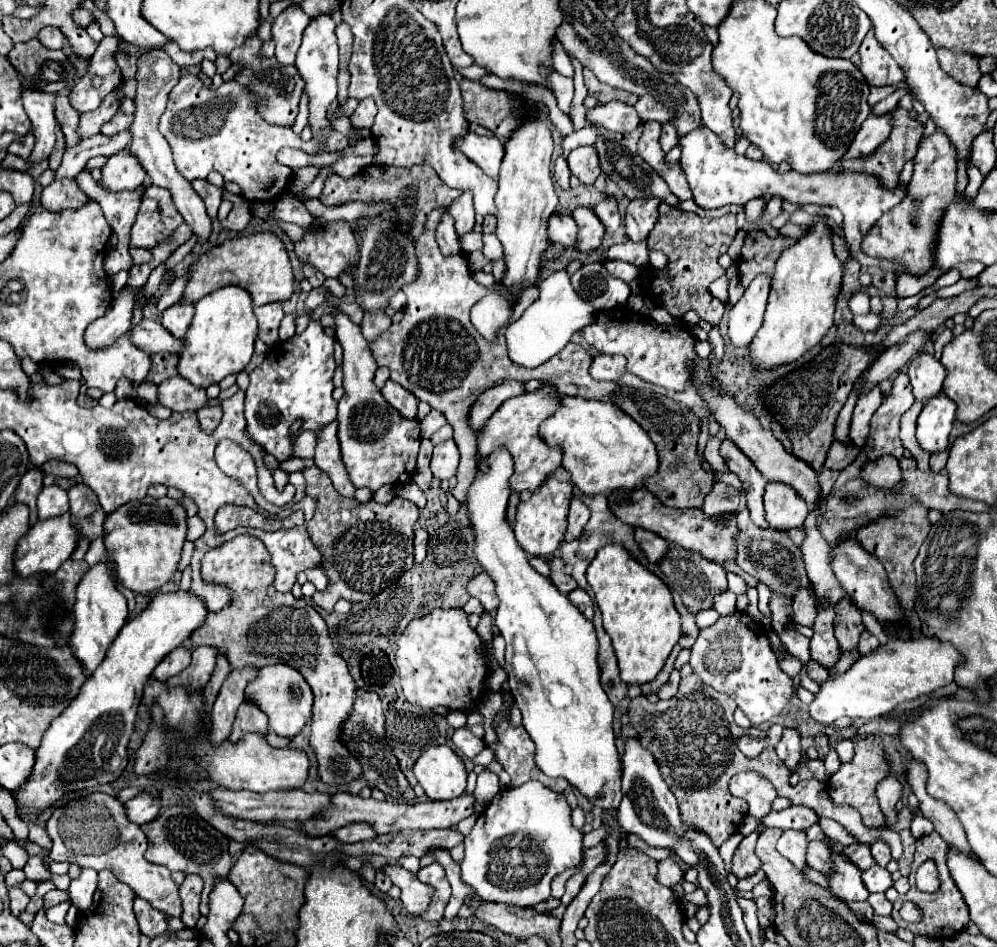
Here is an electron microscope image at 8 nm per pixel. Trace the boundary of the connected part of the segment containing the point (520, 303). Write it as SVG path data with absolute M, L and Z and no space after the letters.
M537 287L525 289L525 293L521 293L521 297L517 299L517 305L515 305L515 309L513 309L513 319L521 317L521 311L525 311L529 305L533 305L533 303L537 301L537 295L539 295Z

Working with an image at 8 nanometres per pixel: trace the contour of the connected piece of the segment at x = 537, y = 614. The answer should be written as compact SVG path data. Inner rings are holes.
M499 447L485 457L485 463L489 471L477 469L477 475L467 491L465 507L475 537L475 559L493 579L497 597L501 599L495 615L495 625L499 627L499 633L507 643L505 669L509 673L509 687L521 709L523 727L535 741L535 763L545 775L565 777L585 797L589 797L593 805L605 811L617 809L617 805L621 803L621 761L615 749L613 705L599 683L601 669L597 663L597 635L593 623L587 621L579 613L579 609L555 589L549 577L543 577L529 565L525 551L515 541L513 525L507 519L509 497L513 493L509 485L509 479L513 475L511 453L505 447Z

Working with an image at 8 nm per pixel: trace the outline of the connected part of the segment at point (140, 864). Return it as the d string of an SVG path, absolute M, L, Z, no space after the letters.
M91 793L87 799L71 801L67 807L57 807L47 821L47 833L53 839L53 847L49 853L53 861L77 863L95 871L107 869L121 883L127 883L139 897L149 901L155 909L175 917L181 915L181 899L177 893L177 885L171 879L171 871L145 859L147 837L139 825L127 819L125 803L119 801L119 797L107 793Z

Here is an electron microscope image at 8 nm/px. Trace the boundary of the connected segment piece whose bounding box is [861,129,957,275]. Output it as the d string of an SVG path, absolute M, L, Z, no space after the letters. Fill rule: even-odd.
M939 129L933 135L927 135L919 143L915 155L915 171L911 183L907 185L909 197L897 207L885 213L877 225L863 239L863 253L875 257L889 257L901 261L911 275L923 275L929 271L929 245L933 245L933 229L945 211L945 205L955 197L957 183L957 147L949 141Z

